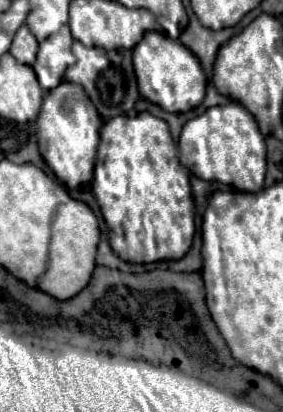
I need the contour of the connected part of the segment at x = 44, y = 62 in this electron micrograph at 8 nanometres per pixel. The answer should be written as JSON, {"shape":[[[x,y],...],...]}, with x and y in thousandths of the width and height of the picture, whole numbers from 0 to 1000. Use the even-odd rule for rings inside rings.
{"shape":[[[223,63],[208,78],[180,83],[138,107],[138,131],[117,155],[117,170],[152,218],[208,209],[230,170],[251,155],[265,155],[265,136],[251,131],[251,102],[258,102],[251,73],[244,63]]]}

